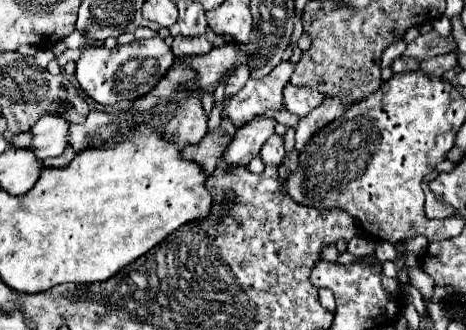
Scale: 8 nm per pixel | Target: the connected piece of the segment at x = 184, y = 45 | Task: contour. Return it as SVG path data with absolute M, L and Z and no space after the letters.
M177 36L173 40L173 46L171 46L175 58L207 54L211 48L213 46L211 46L211 42L205 36Z

